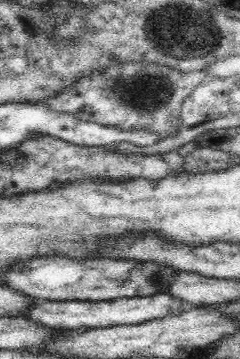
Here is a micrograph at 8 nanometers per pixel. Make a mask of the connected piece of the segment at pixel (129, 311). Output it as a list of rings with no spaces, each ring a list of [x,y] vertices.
[[[169,293],[152,294],[146,297],[120,298],[111,302],[60,302],[40,300],[36,307],[32,307],[25,315],[33,323],[40,323],[50,328],[64,328],[65,330],[86,328],[114,328],[121,326],[136,326],[155,320],[178,315],[191,307],[187,302]]]

